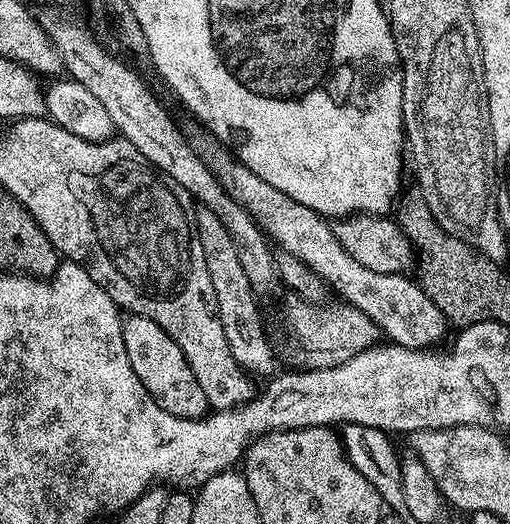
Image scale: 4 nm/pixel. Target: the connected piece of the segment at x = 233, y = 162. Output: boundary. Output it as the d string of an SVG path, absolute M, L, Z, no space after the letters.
M208 139L199 148L203 162L226 188L227 194L250 212L260 229L274 243L276 241L284 253L300 259L317 272L334 293L336 290L343 297L340 299L346 305L355 306L365 312L379 325L380 331L386 337L387 334L391 337L388 339L394 345L410 350L426 350L442 343L439 341L446 336L447 330L449 331L447 317L433 300L429 300L429 296L425 296L414 277L393 273L381 274L359 264L341 248L334 227L322 215L261 180L218 139Z

